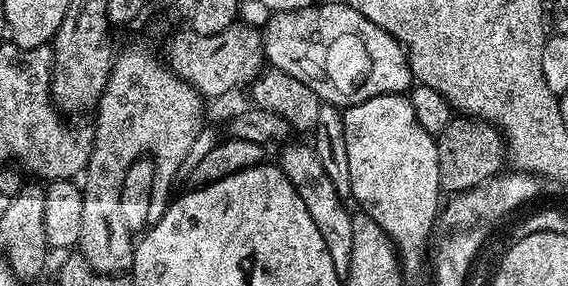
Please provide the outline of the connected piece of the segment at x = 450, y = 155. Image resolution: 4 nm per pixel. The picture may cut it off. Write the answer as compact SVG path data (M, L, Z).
M455 116L443 129L439 142L439 176L446 185L448 182L452 186L452 191L471 190L496 177L504 169L507 157L505 139L492 123L470 116Z

